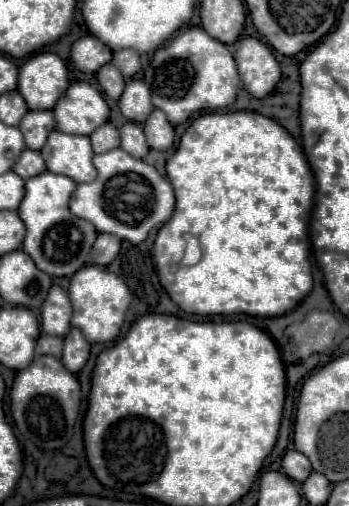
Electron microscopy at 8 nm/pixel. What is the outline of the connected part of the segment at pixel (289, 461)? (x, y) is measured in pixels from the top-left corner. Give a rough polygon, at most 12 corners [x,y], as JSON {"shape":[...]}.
{"shape":[[286,451],[284,473],[304,481],[312,473],[308,457],[300,451]]}

